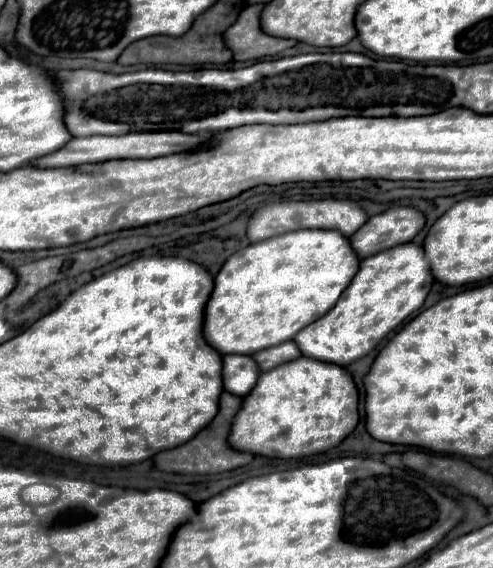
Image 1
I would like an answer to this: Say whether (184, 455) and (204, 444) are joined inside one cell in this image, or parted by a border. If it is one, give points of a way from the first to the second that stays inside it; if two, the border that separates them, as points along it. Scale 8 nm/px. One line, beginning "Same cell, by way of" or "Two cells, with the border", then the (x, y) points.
Same cell, by way of (194, 450)

